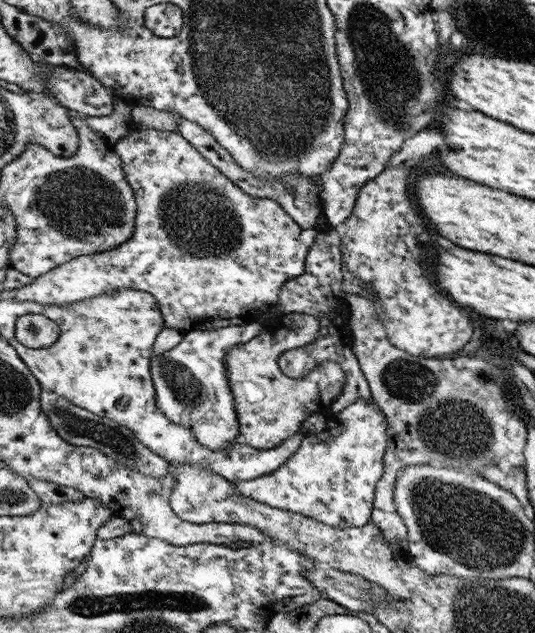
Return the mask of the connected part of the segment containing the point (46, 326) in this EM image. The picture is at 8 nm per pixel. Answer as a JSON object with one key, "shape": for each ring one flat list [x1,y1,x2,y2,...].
{"shape":[[27,314,17,318,16,338,31,349,43,349,53,345,61,328,52,319,41,314]]}

